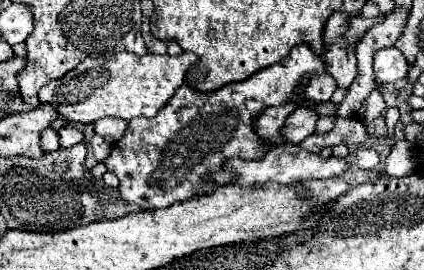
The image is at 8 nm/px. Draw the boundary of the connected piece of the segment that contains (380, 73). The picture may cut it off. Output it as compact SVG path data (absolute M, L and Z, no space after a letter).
M383 48L375 54L373 60L375 78L379 82L397 82L401 78L407 78L407 60L403 54L399 54L399 48Z

